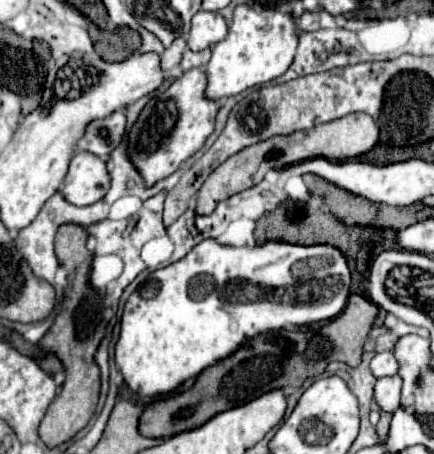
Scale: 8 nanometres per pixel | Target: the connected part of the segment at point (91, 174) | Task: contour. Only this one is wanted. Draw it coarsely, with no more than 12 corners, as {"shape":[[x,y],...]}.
{"shape":[[76,153],[60,193],[92,205],[108,193],[106,161]]}

